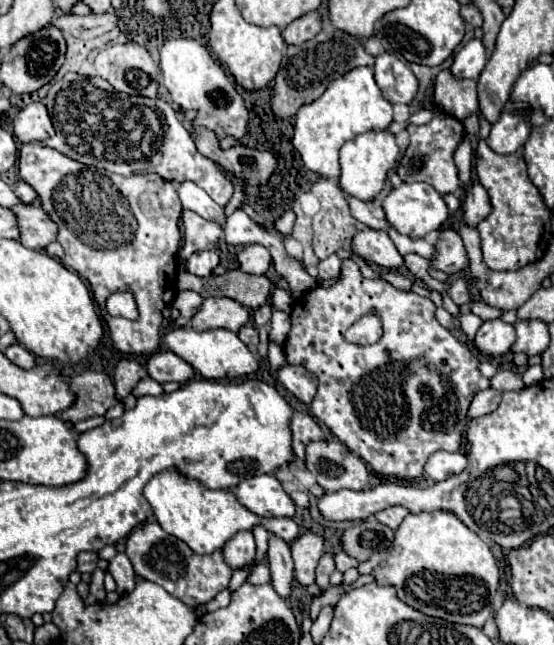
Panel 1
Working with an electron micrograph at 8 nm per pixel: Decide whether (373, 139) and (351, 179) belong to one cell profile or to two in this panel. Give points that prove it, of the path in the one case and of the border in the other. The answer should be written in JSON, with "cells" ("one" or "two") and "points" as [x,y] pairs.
{"cells":"one","points":[[359,158]]}

